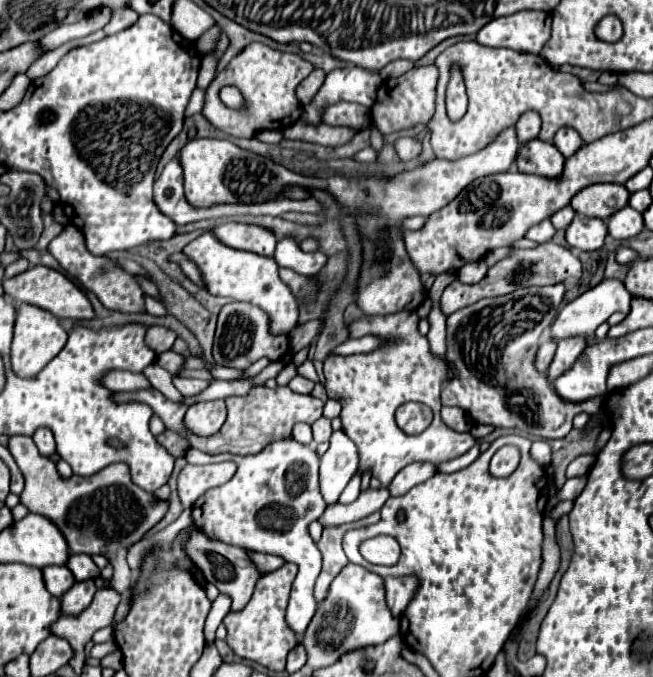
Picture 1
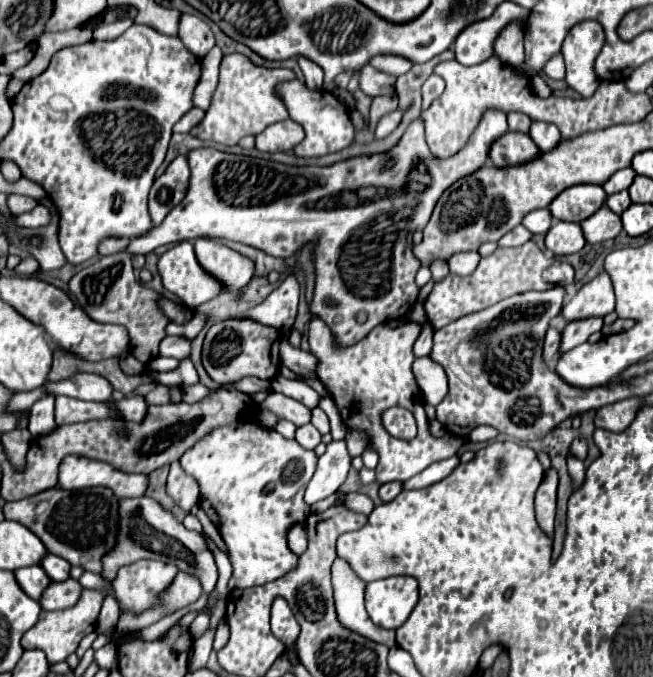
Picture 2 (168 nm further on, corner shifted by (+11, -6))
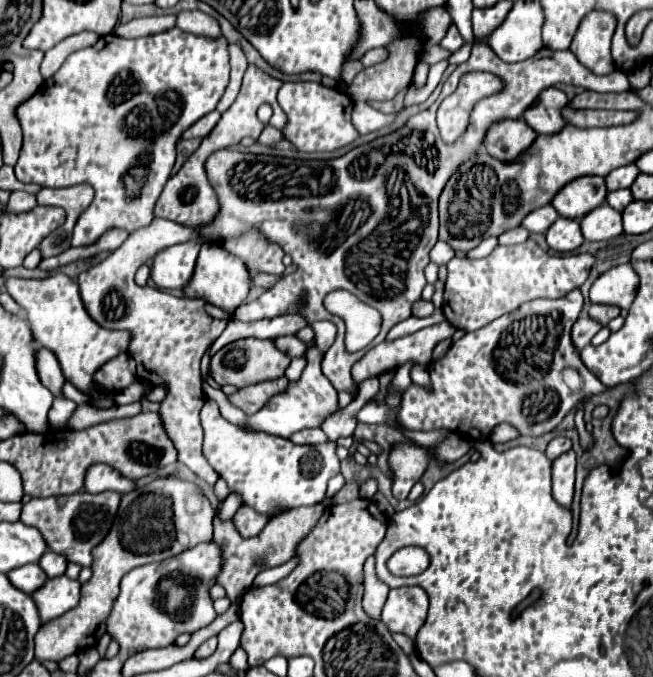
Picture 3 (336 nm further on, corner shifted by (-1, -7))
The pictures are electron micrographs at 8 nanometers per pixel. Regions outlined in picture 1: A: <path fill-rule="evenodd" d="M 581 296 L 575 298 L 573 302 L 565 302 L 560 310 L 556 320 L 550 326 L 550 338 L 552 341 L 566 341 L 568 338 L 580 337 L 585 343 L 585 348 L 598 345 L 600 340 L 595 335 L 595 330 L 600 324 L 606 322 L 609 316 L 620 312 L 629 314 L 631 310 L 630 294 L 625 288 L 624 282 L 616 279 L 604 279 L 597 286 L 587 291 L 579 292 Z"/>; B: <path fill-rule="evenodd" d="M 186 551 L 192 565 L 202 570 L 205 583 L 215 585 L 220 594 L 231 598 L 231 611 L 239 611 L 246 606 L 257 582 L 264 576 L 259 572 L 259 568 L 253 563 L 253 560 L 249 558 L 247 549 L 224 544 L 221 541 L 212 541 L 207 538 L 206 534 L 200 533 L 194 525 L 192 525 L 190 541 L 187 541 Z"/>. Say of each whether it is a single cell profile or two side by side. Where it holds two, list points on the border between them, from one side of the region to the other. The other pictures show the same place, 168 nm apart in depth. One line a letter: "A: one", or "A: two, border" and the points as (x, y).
A: one
B: one

